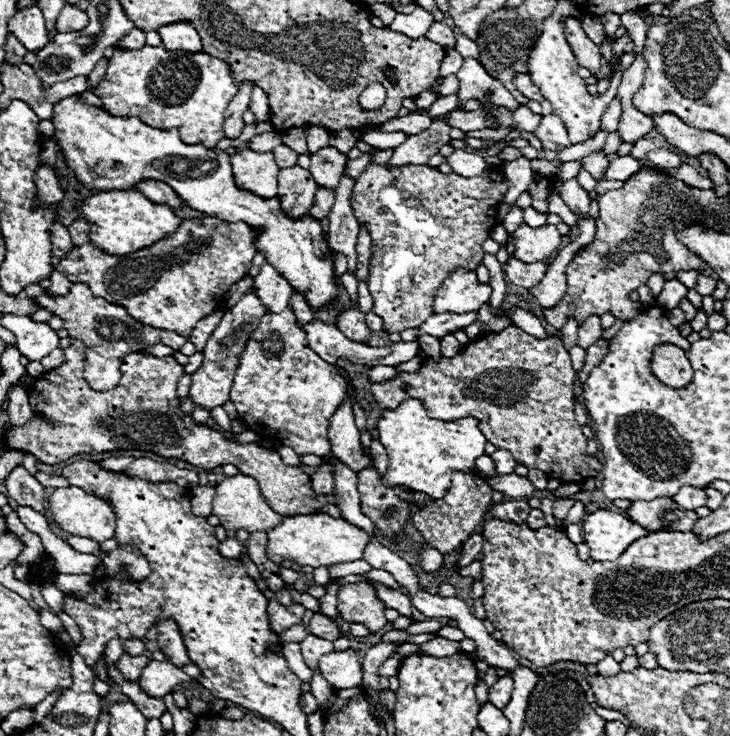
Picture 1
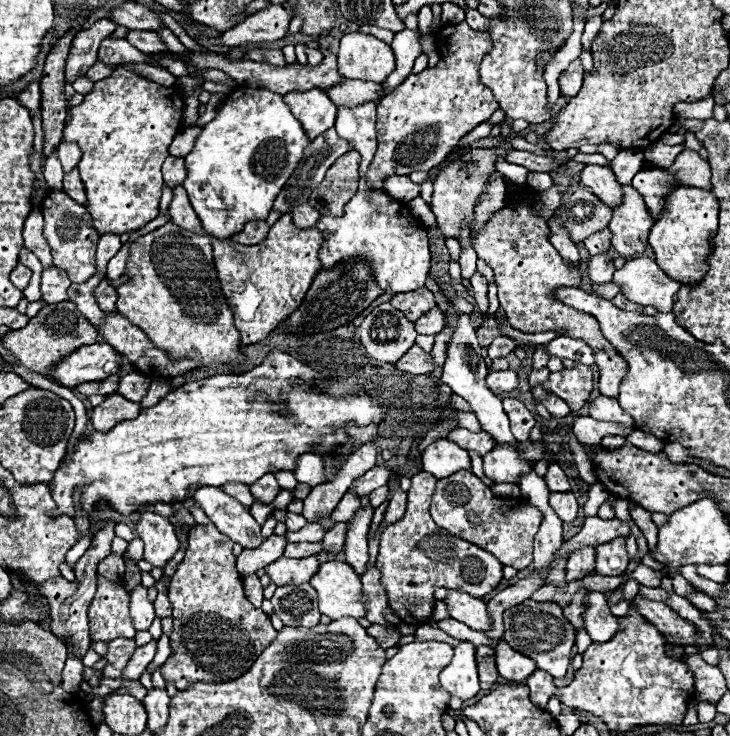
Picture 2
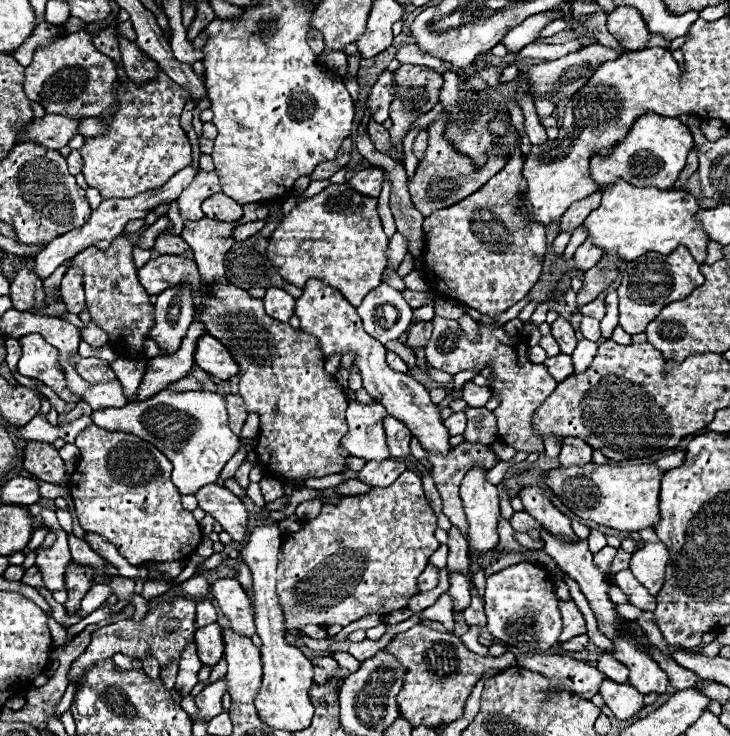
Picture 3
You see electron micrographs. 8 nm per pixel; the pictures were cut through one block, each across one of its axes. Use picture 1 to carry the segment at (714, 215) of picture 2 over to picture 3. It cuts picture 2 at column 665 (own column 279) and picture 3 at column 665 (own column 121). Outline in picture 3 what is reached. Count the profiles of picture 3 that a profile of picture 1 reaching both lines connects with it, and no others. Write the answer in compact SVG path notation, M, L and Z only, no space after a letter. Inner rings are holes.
M646 112L634 120L624 140L620 140L606 156L594 154L590 158L590 176L600 186L610 184L618 178L626 178L626 182L642 188L672 188L682 168L686 166L686 156L692 148L694 140L686 124L682 124L678 118L666 118L658 116L656 112Z

